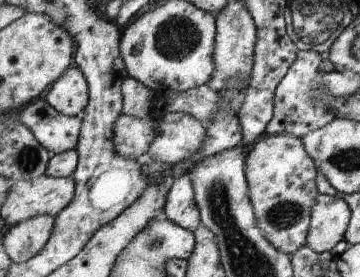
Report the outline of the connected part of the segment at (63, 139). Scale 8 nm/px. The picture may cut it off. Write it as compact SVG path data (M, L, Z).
M40 97L38 100L33 101L20 111L20 120L38 139L38 142L49 150L52 155L57 155L68 150L77 148L82 130L83 119L81 116L68 116L54 108L45 97Z

